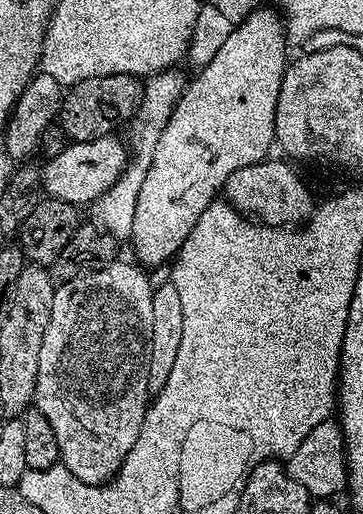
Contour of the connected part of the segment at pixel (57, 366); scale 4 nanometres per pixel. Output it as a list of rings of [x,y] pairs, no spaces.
[[[114,260],[99,270],[80,274],[78,278],[73,278],[70,282],[62,282],[54,289],[51,320],[47,320],[47,332],[43,332],[43,348],[39,348],[39,376],[33,393],[36,410],[43,412],[43,416],[47,416],[51,428],[55,428],[55,440],[59,440],[59,452],[61,453],[60,465],[66,466],[71,473],[79,476],[79,480],[83,480],[83,484],[92,486],[103,486],[105,483],[111,482],[113,477],[120,472],[127,452],[131,452],[131,448],[135,448],[135,440],[139,440],[139,432],[145,423],[145,411],[151,401],[149,365],[151,364],[151,296],[154,283],[149,282],[148,276],[145,275],[148,273],[140,265],[134,264],[132,261],[130,261],[131,263],[121,261]]]

